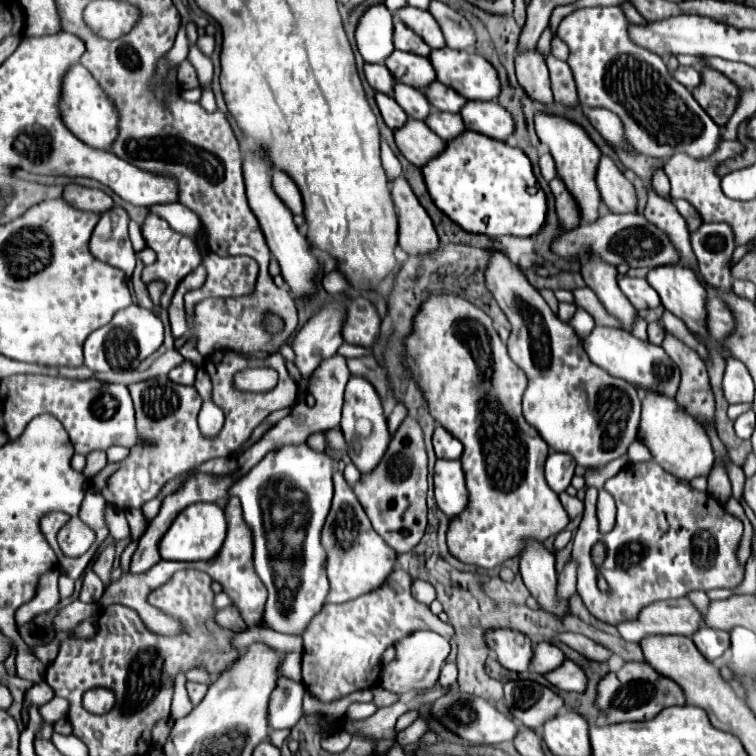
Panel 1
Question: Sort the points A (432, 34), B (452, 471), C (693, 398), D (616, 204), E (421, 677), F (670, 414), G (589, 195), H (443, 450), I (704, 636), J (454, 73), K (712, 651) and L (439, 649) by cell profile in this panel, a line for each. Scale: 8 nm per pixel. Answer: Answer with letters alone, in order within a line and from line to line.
A
B
C
D
E L
F
G
H
I K
J

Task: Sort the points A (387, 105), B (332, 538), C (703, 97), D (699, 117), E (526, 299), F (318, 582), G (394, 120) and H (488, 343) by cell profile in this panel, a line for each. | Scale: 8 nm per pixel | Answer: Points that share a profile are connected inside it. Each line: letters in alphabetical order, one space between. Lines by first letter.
A G
B
C
D
E
F
H

